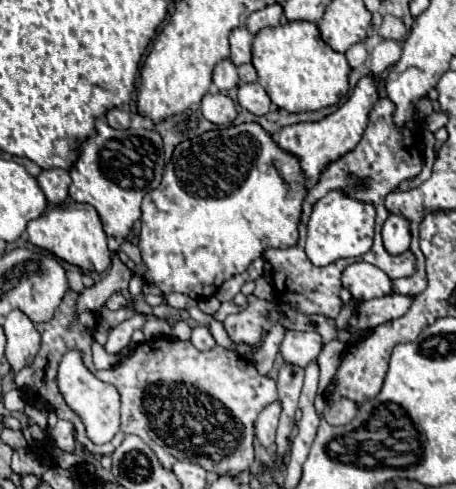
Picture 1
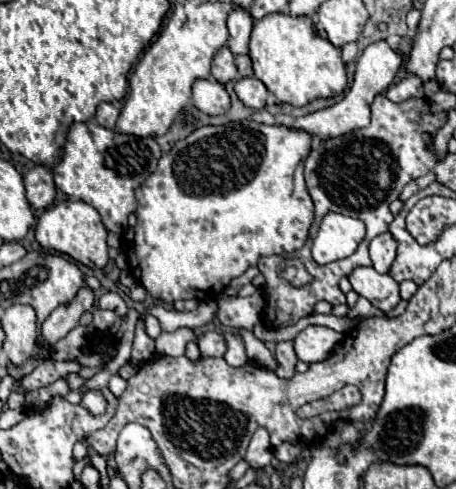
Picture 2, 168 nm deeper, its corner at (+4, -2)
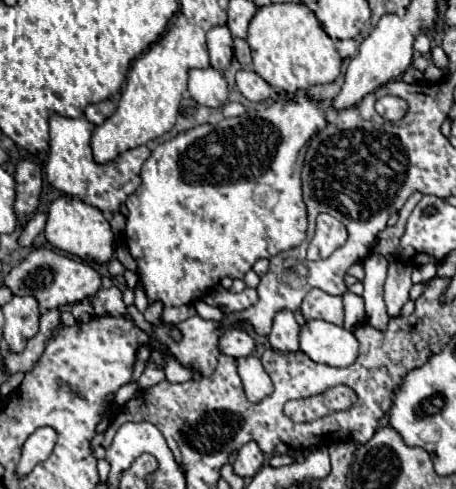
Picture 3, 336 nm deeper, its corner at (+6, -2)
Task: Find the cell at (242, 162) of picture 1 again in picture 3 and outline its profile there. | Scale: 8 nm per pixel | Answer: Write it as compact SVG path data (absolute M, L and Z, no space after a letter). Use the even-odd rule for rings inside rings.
M299 96L299 102L295 100L281 100L275 102L263 110L253 110L249 108L245 114L237 116L237 118L223 118L219 122L211 122L211 124L199 124L187 132L179 132L177 136L173 136L171 140L165 140L163 144L159 144L151 156L147 158L147 162L143 164L141 170L141 186L127 198L127 230L125 230L125 242L133 254L133 258L137 260L139 272L141 272L141 280L145 286L145 292L149 296L149 300L161 300L165 306L183 306L183 304L195 304L197 300L201 300L211 288L219 286L221 278L229 276L229 278L243 278L247 270L253 268L253 264L259 258L273 258L283 250L295 248L305 240L305 232L307 232L307 210L305 210L305 202L303 202L303 192L301 192L301 178L297 176L297 172L293 172L295 160L299 150L327 124L325 120L325 110L321 106L321 102L309 98L309 96Z

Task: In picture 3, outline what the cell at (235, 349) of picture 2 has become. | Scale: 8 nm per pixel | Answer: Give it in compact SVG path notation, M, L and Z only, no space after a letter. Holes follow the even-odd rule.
M247 356L247 358L239 358L237 362L239 362L239 376L243 380L245 394L251 402L259 402L263 400L263 396L273 392L273 382L259 358Z

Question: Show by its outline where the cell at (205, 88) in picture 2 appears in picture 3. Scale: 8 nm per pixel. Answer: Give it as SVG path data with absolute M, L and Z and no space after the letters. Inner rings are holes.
M213 66L203 70L189 70L189 94L203 106L221 108L227 102L229 88L219 70Z

